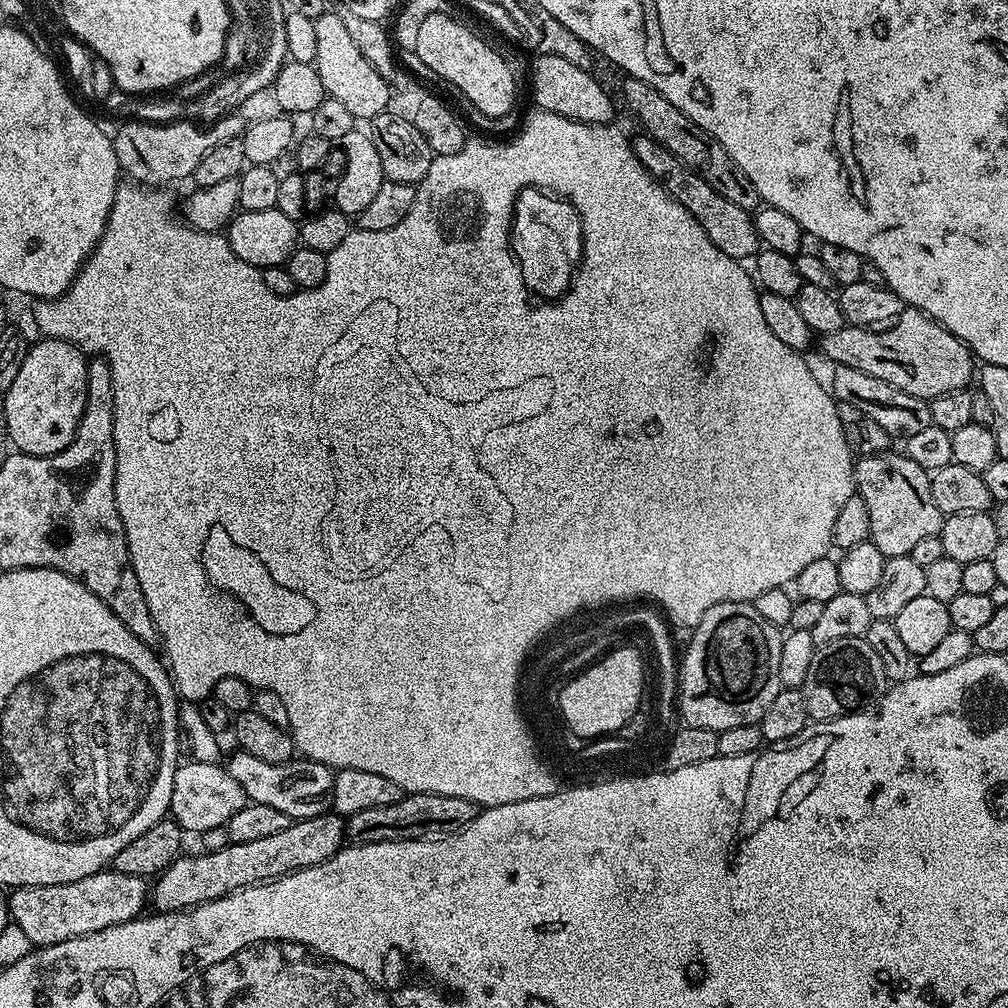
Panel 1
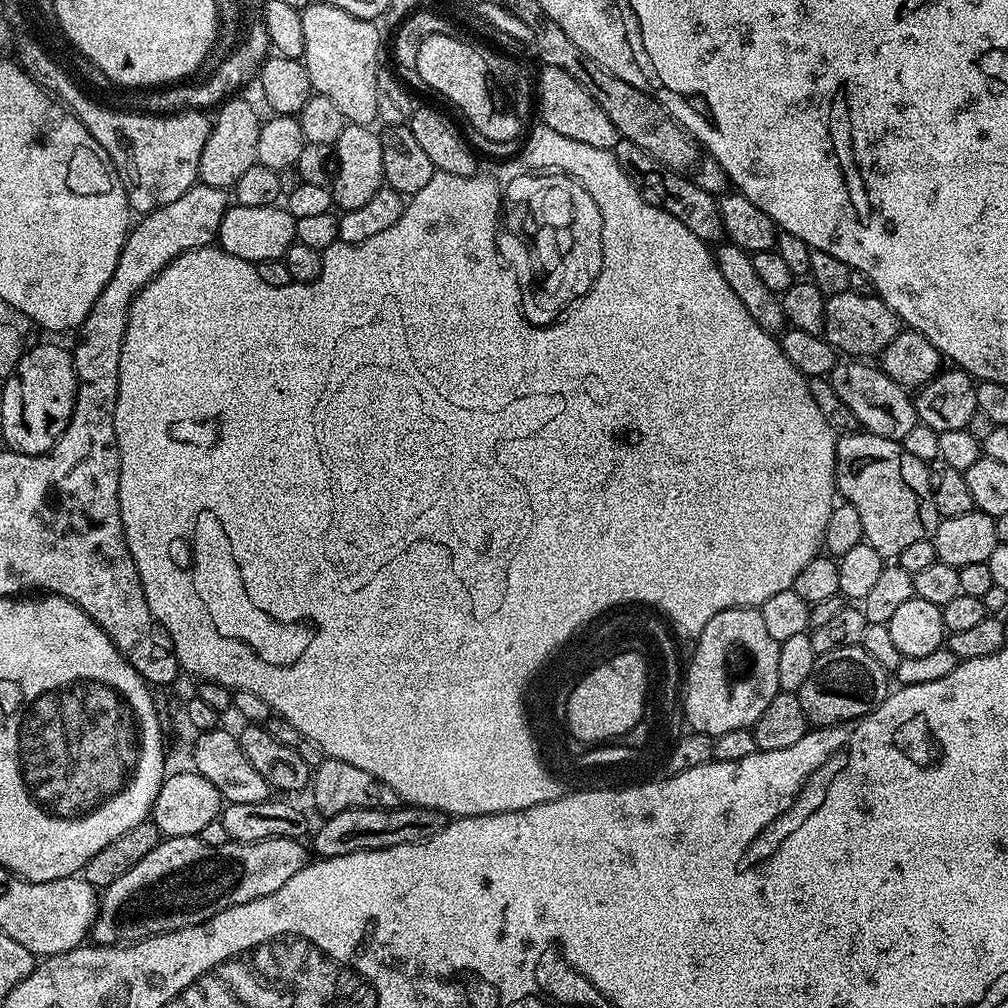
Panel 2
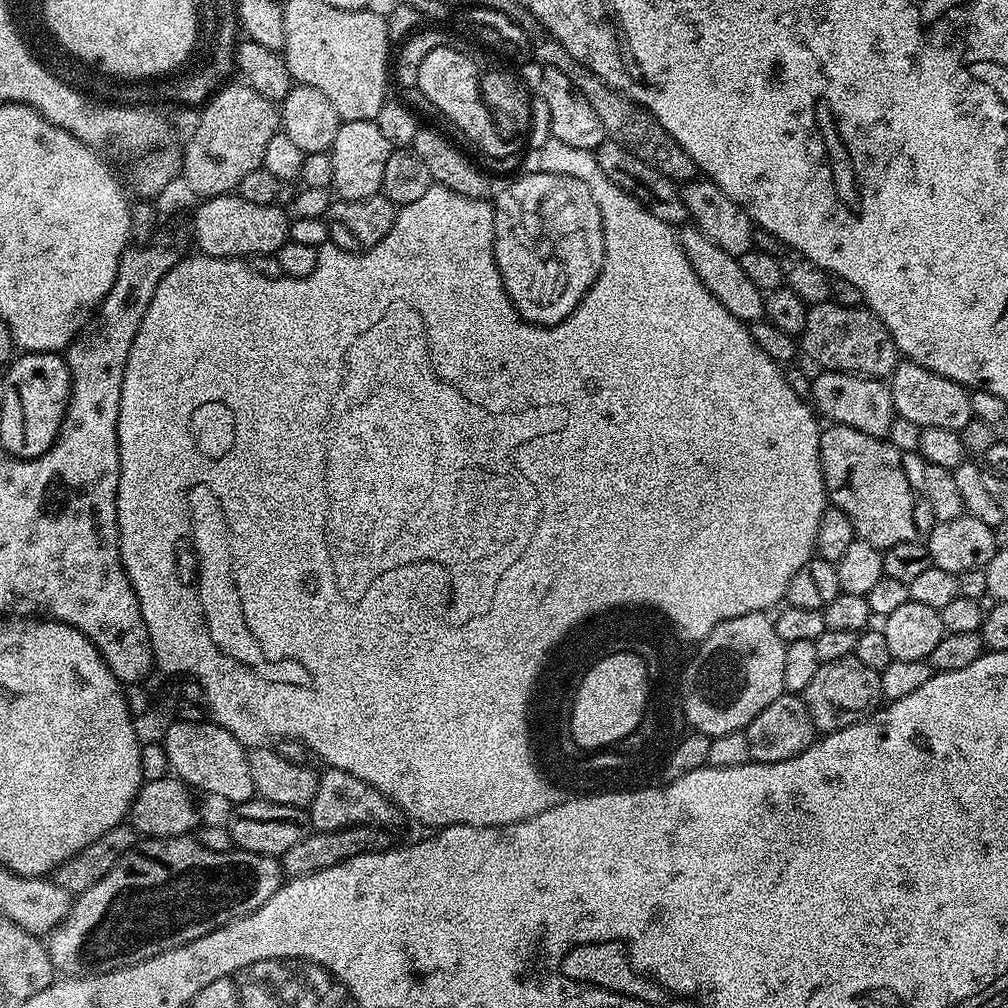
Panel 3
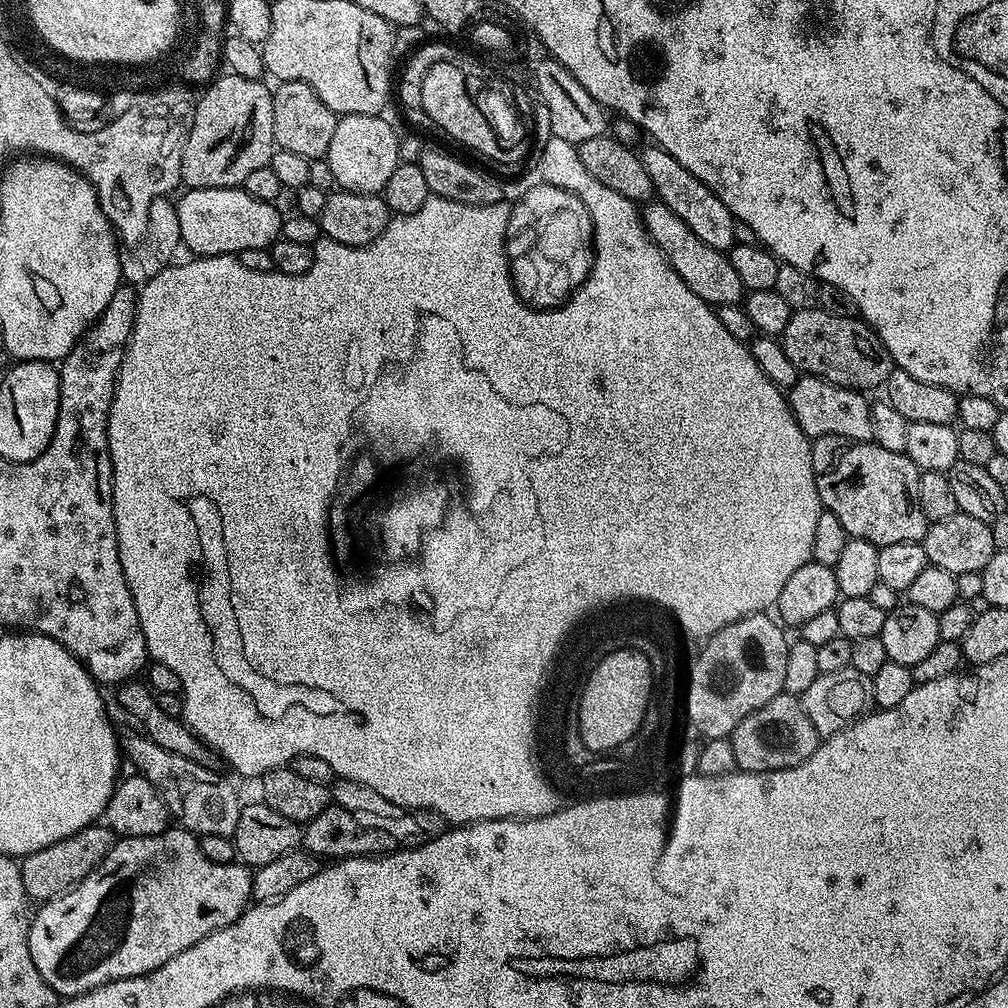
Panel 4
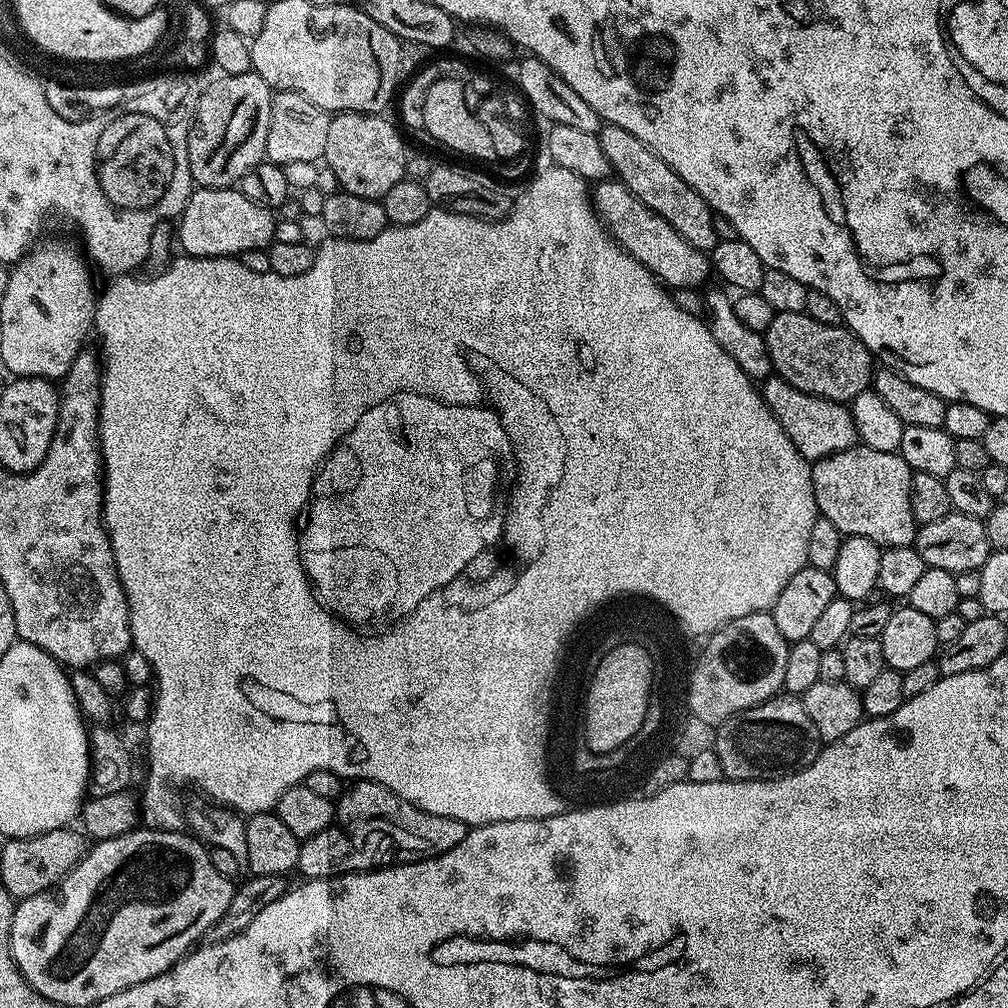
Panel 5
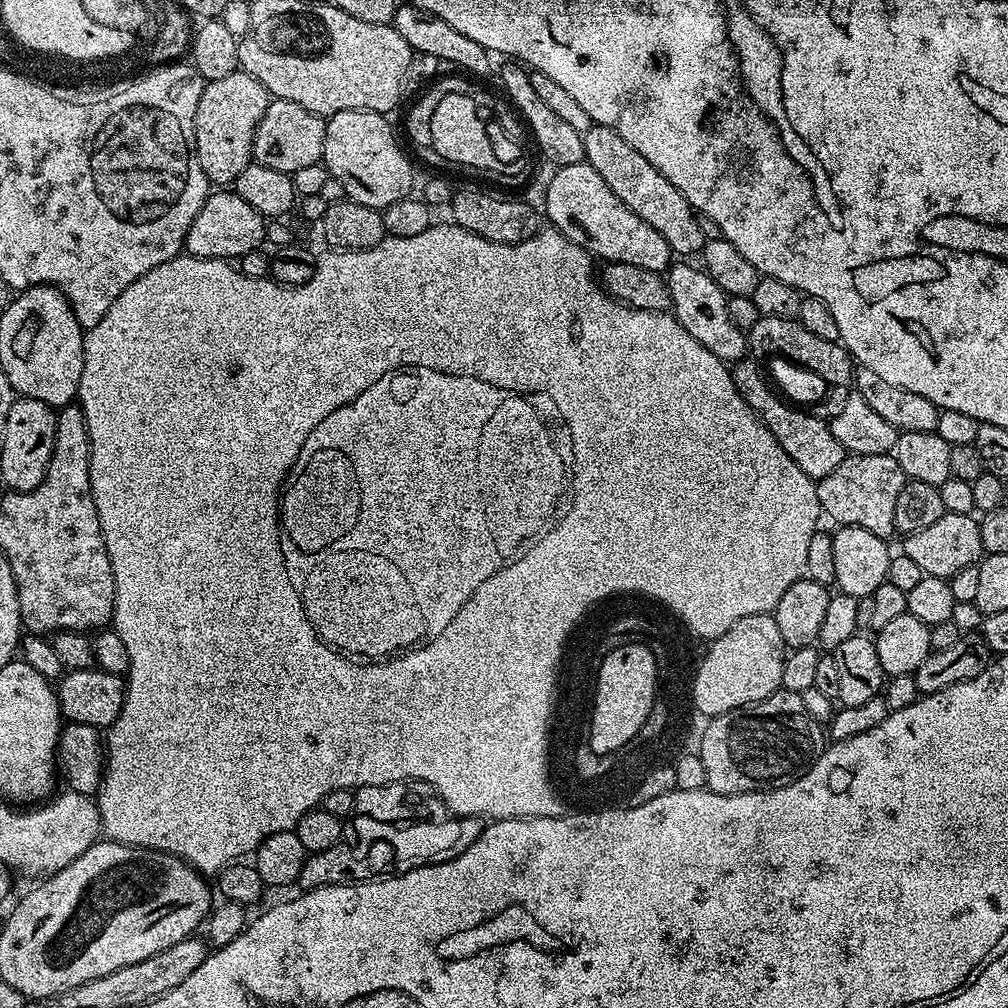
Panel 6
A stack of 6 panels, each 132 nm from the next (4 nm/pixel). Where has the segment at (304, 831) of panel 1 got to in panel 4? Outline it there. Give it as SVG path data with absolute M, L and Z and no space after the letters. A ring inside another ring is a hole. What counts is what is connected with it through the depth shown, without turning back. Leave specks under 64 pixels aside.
M172 826L169 827L168 831L159 832L153 836L125 836L113 843L110 854L106 854L103 862L82 883L64 895L56 897L55 900L41 903L37 907L40 908L37 912L35 909L28 925L30 958L34 962L34 966L38 966L38 974L42 974L42 978L55 990L57 997L82 996L84 992L99 988L103 984L109 984L115 980L127 980L135 976L145 976L147 972L153 972L158 966L170 964L175 956L182 954L182 950L195 948L199 940L211 936L219 928L228 929L239 916L245 915L249 911L253 900L252 872L240 862L230 864L210 862L210 858L206 858L206 854L202 854L199 839L192 833L185 831L184 828Z

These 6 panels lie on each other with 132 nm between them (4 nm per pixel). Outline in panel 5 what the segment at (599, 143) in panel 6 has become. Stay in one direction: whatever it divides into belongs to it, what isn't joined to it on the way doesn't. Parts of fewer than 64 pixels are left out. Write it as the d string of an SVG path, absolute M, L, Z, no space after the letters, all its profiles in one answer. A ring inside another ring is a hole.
M604 124L598 135L602 154L606 154L615 179L624 184L626 190L634 194L634 198L650 206L654 214L666 218L666 222L670 222L670 226L674 226L674 230L678 230L678 234L682 234L682 238L686 238L690 246L705 254L711 253L717 241L714 232L714 213L711 206L702 198L702 194L686 186L686 182L682 182L682 178L678 178L678 174L674 174L674 170L666 166L666 162L662 162L658 154L654 154L654 150L638 142L638 138L622 130L622 126Z

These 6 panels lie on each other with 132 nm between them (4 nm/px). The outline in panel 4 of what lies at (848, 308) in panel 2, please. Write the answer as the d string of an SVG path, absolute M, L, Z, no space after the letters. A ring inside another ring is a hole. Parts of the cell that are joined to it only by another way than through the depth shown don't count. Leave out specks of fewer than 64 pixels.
M819 306L795 309L790 322L786 322L782 343L797 373L821 376L843 388L869 390L887 385L894 367L886 346L863 319L830 314Z

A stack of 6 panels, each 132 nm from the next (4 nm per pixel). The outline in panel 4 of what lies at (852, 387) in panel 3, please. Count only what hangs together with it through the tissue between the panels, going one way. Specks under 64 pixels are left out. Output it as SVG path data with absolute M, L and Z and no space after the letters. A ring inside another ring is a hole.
M800 374L786 395L798 426L808 437L840 436L845 442L872 440L872 404L863 391L843 388L821 376Z

